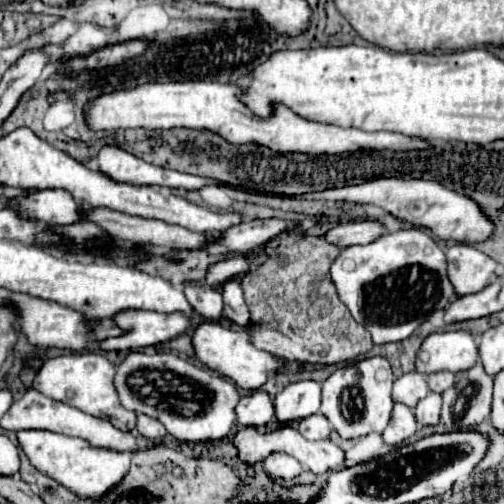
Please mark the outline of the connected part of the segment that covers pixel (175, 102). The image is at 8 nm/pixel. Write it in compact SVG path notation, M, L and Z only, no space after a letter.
M171 81L171 83L145 83L127 91L113 91L107 95L99 95L87 105L85 123L93 131L103 129L129 129L129 127L145 127L145 129L171 129L171 127L187 127L187 129L209 129L225 137L229 143L255 143L265 145L271 151L279 153L307 153L307 155L323 155L323 153L347 153L359 149L389 149L389 151L423 151L423 147L431 147L429 141L419 137L407 137L399 133L367 133L359 129L345 129L327 123L307 121L295 115L291 109L283 105L275 105L275 115L261 119L253 115L241 101L241 87L227 83L209 83L209 81Z

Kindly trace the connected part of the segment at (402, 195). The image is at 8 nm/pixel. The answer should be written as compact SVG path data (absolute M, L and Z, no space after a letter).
M371 179L361 185L327 189L323 193L311 193L309 199L331 199L331 201L351 201L351 203L373 203L387 209L391 215L415 225L433 231L439 239L453 241L485 241L495 233L495 223L483 213L481 205L471 197L451 191L435 181L425 179Z

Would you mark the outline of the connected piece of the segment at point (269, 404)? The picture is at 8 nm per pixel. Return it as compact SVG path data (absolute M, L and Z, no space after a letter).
M255 391L239 399L235 407L235 415L237 415L237 423L243 427L261 427L275 415L275 407L269 393Z

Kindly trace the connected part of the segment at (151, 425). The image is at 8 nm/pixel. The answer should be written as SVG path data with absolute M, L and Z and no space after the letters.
M137 415L137 431L149 439L163 439L167 435L165 427L149 415Z

